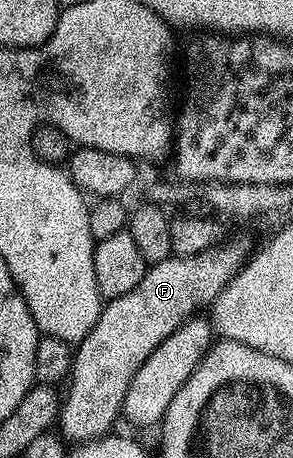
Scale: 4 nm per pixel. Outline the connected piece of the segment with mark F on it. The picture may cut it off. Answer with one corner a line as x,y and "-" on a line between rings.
231,237
198,255
173,255
162,263
148,265
133,290
101,308
94,327
72,354
72,371
66,381
68,394
63,394
58,418
58,433
65,442
94,441
113,432
112,424
121,420
126,391
130,391
138,367
182,323
207,310
253,252
250,238

